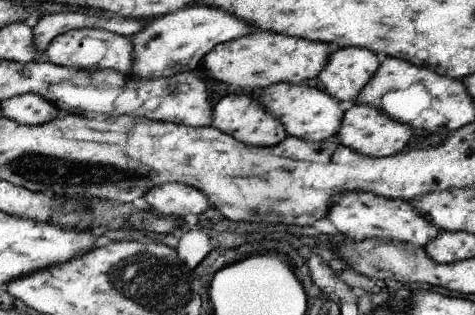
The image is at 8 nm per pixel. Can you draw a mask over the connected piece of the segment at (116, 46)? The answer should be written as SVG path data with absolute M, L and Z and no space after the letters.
M72 29L62 35L56 35L48 43L44 55L50 63L56 63L60 67L86 69L86 71L114 69L124 75L130 75L132 63L134 63L134 47L132 47L130 39L116 35L112 31L106 31L106 29Z

